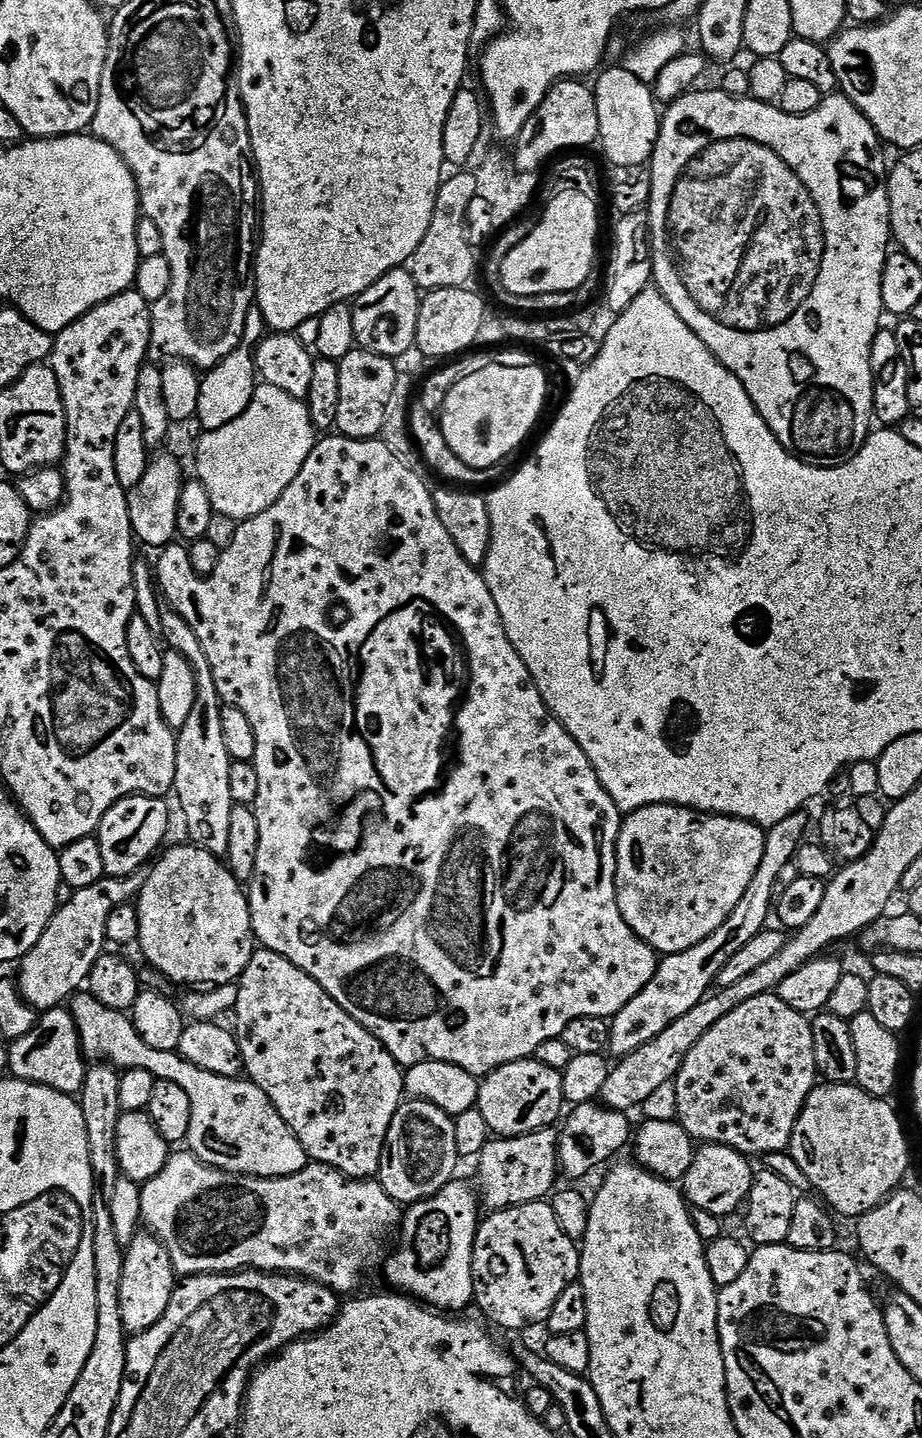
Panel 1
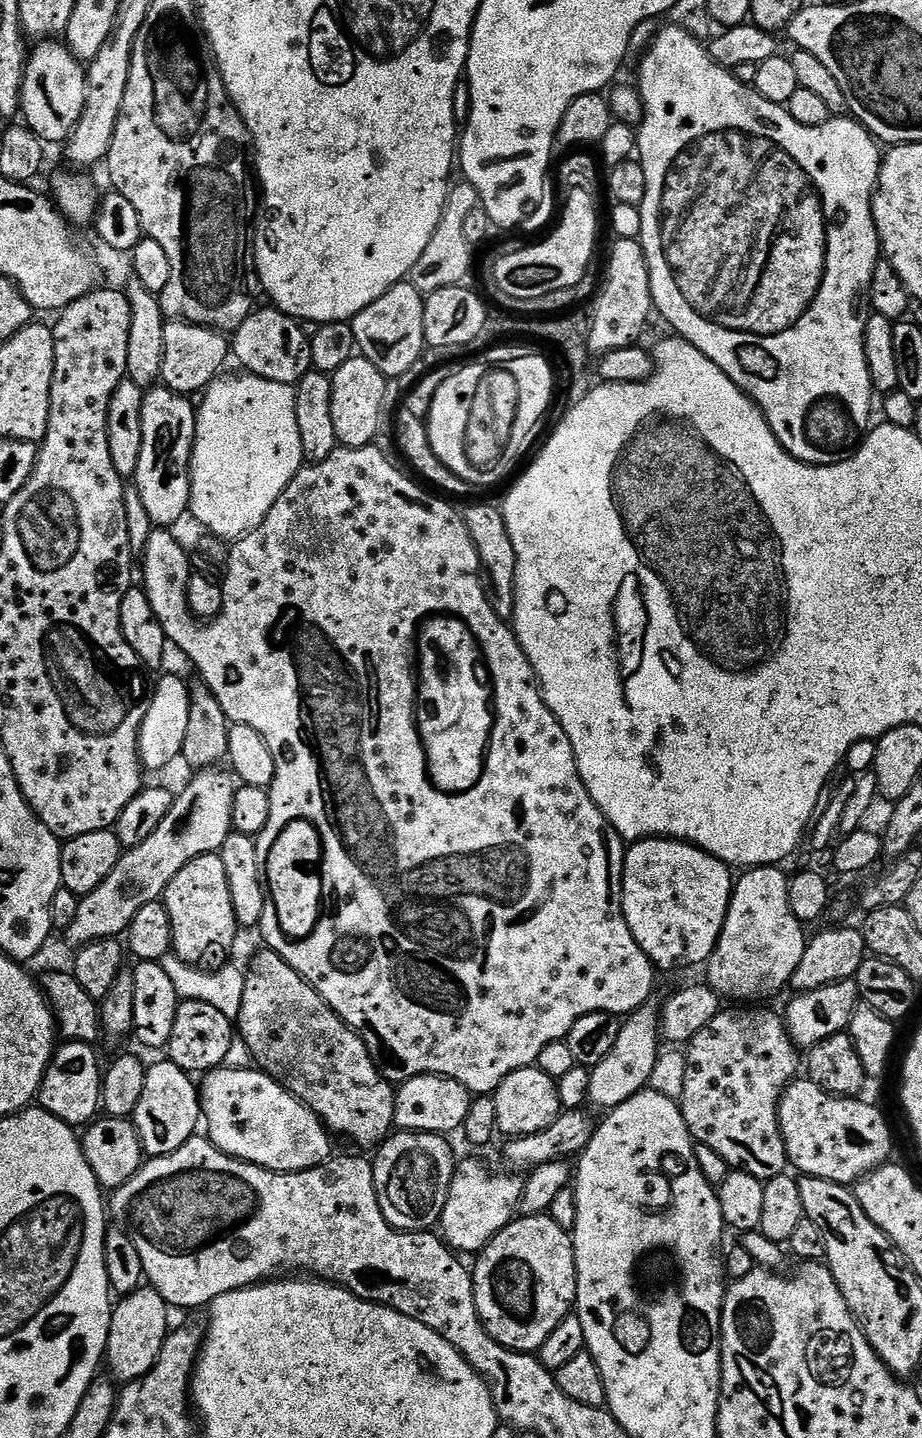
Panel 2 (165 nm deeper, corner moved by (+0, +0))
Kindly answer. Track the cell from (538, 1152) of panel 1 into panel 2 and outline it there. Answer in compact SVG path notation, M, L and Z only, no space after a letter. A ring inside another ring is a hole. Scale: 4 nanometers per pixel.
M461 1159L457 1163L438 1225L439 1235L453 1252L479 1254L504 1227L512 1223L520 1207L524 1180L516 1174L508 1175L512 1176L492 1176L491 1170L480 1160Z

